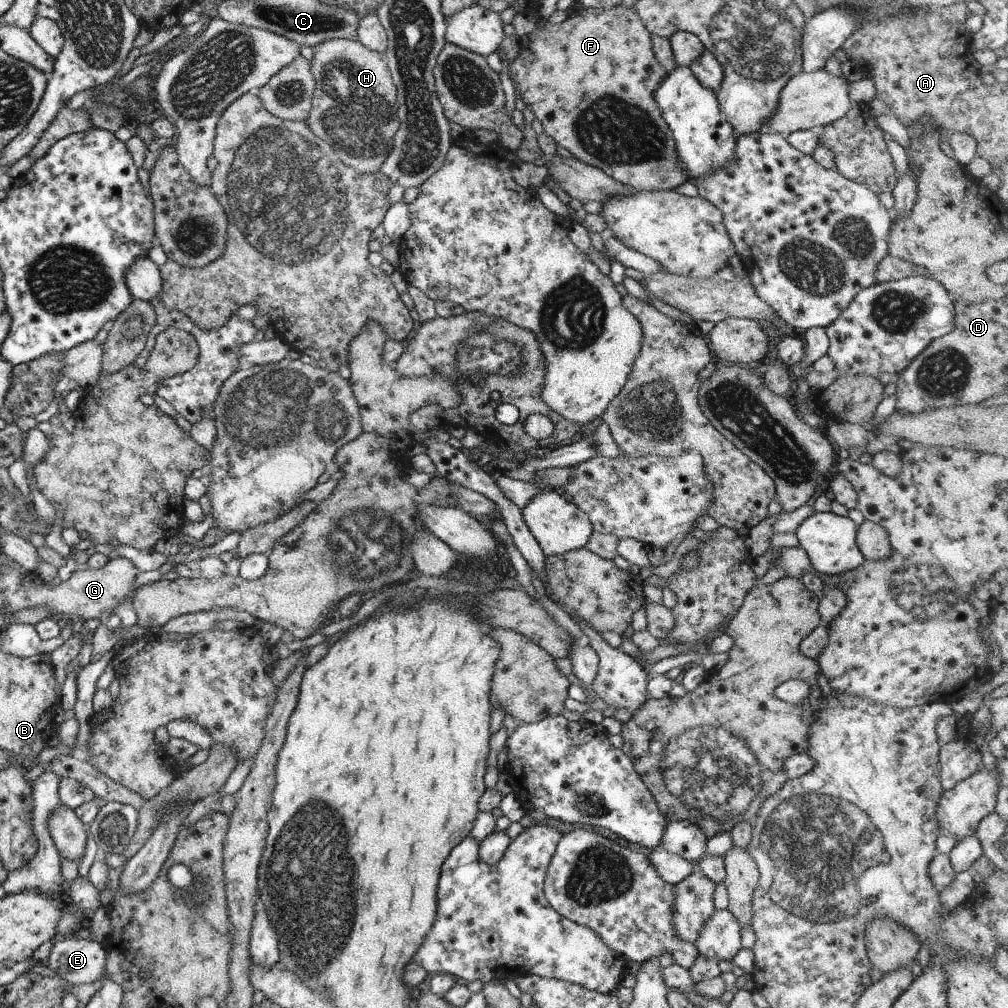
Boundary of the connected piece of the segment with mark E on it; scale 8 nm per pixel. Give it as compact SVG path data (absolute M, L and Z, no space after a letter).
M72 937L53 938L48 967L69 985L91 984L105 972L108 949L104 944Z

